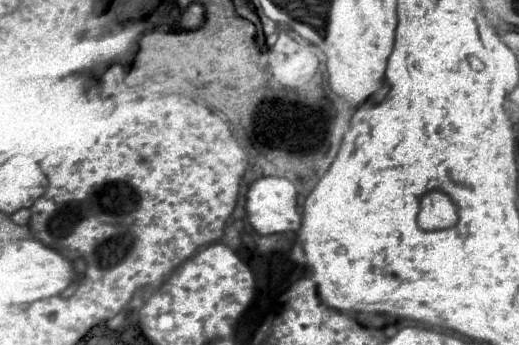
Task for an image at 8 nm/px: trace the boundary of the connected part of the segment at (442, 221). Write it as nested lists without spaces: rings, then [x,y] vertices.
[[[429,191],[421,197],[421,211],[417,223],[425,231],[449,229],[457,225],[457,205],[443,191]]]

